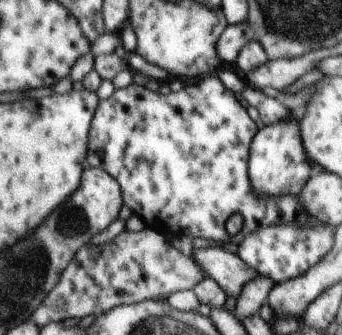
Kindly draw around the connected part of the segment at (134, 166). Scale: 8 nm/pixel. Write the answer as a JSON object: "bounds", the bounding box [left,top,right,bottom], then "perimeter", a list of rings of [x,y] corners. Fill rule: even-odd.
{"bounds":[87,74,317,245],"perimeter":[[[211,74],[209,78],[197,80],[195,84],[185,84],[180,91],[171,91],[167,95],[159,91],[150,91],[144,86],[132,83],[124,89],[115,89],[109,98],[99,101],[95,116],[93,116],[93,120],[91,120],[91,128],[89,128],[87,166],[104,168],[119,183],[122,192],[122,202],[131,208],[132,214],[139,216],[145,226],[171,238],[187,235],[192,239],[205,238],[205,240],[222,242],[223,245],[228,242],[238,245],[241,244],[249,234],[253,234],[253,232],[259,230],[259,228],[281,226],[281,224],[285,224],[285,226],[291,224],[291,226],[297,227],[298,225],[295,219],[299,215],[305,215],[308,218],[308,228],[313,228],[313,226],[317,224],[317,220],[301,206],[298,196],[291,196],[291,194],[283,194],[283,196],[257,196],[257,194],[253,192],[251,182],[249,182],[247,162],[249,162],[249,146],[251,146],[251,140],[253,140],[253,136],[257,134],[258,130],[257,124],[250,118],[247,109],[242,106],[234,92],[225,88],[221,80],[219,80],[219,77],[215,76],[215,74]],[[237,212],[243,217],[243,224],[237,234],[230,235],[225,228],[225,224],[227,220]]]}

